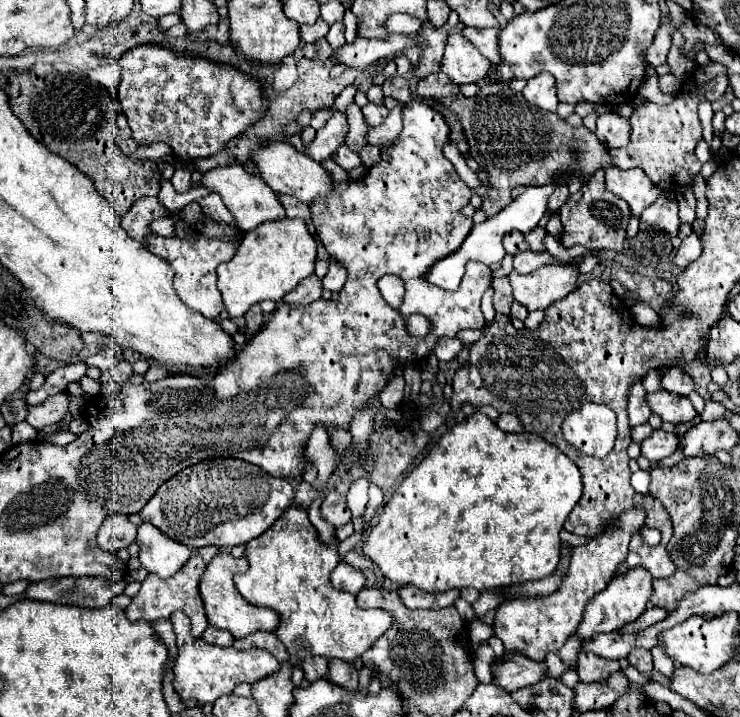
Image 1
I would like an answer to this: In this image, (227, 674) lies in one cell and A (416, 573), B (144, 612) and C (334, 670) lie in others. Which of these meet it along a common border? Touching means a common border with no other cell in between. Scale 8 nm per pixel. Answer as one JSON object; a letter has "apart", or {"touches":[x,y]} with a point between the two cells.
{"A":"apart","B":{"touches":[188,622]},"C":"apart"}

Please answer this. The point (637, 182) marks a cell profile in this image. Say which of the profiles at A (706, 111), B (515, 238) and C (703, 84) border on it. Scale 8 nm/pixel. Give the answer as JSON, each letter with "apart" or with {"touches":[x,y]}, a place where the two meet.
{"A":"apart","B":"apart","C":{"touches":[643,171]}}

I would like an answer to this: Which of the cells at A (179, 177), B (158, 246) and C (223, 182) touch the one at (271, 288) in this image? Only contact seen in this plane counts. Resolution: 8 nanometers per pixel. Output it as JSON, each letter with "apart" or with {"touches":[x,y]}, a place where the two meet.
{"A":"apart","B":{"touches":[222,263]},"C":{"touches":[263,222]}}

